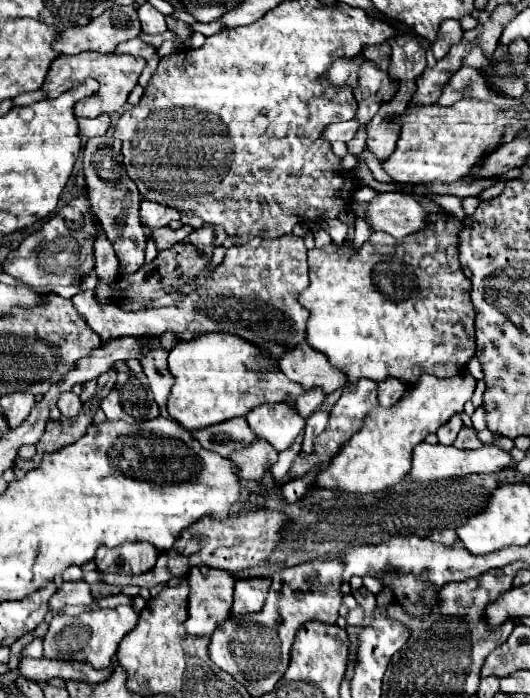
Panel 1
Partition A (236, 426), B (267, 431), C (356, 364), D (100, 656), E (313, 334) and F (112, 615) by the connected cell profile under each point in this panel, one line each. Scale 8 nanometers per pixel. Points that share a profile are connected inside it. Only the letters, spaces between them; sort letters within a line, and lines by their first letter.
A
B
C E
D F

